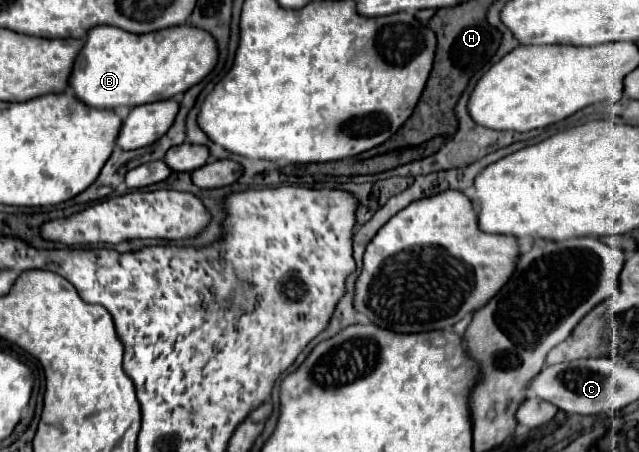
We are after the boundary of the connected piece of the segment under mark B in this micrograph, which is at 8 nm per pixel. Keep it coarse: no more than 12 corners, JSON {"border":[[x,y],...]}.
{"border":[[93,26],[69,88],[91,108],[175,98],[217,64],[211,34]]}

